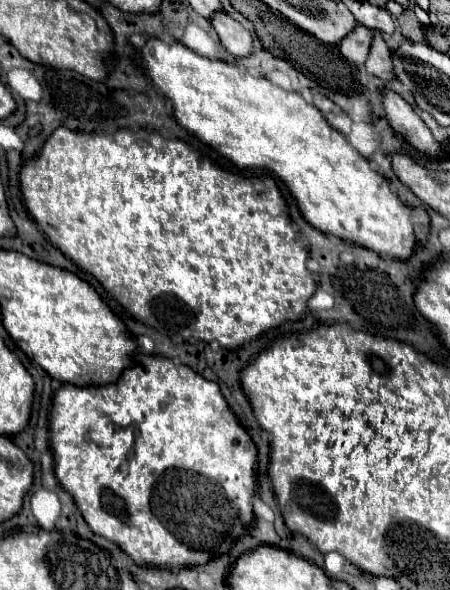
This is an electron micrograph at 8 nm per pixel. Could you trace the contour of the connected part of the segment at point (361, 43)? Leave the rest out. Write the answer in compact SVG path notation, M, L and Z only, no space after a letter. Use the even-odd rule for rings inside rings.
M359 24L355 28L355 32L351 36L347 36L347 40L341 40L339 50L347 60L351 60L355 64L365 64L371 42L373 42L373 30Z

